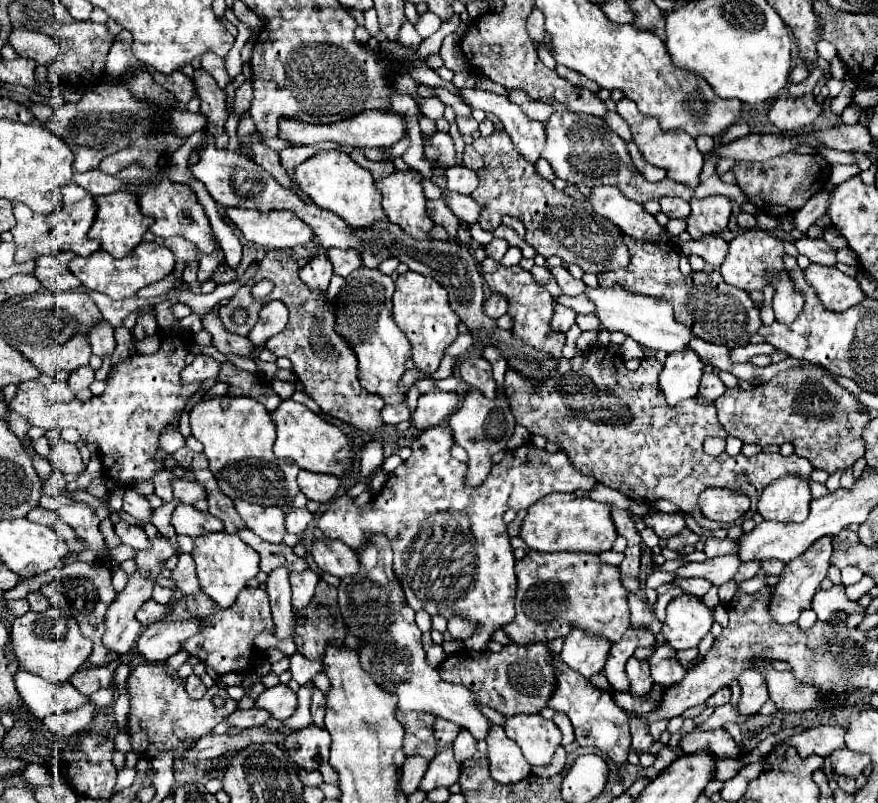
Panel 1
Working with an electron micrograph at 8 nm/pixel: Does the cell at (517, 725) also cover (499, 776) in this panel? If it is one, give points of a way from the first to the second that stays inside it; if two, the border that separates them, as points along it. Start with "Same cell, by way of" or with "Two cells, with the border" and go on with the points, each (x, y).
Two cells, with the border (503, 728), (506, 736), (516, 742), (520, 750), (522, 750), (524, 758), (533, 767)

